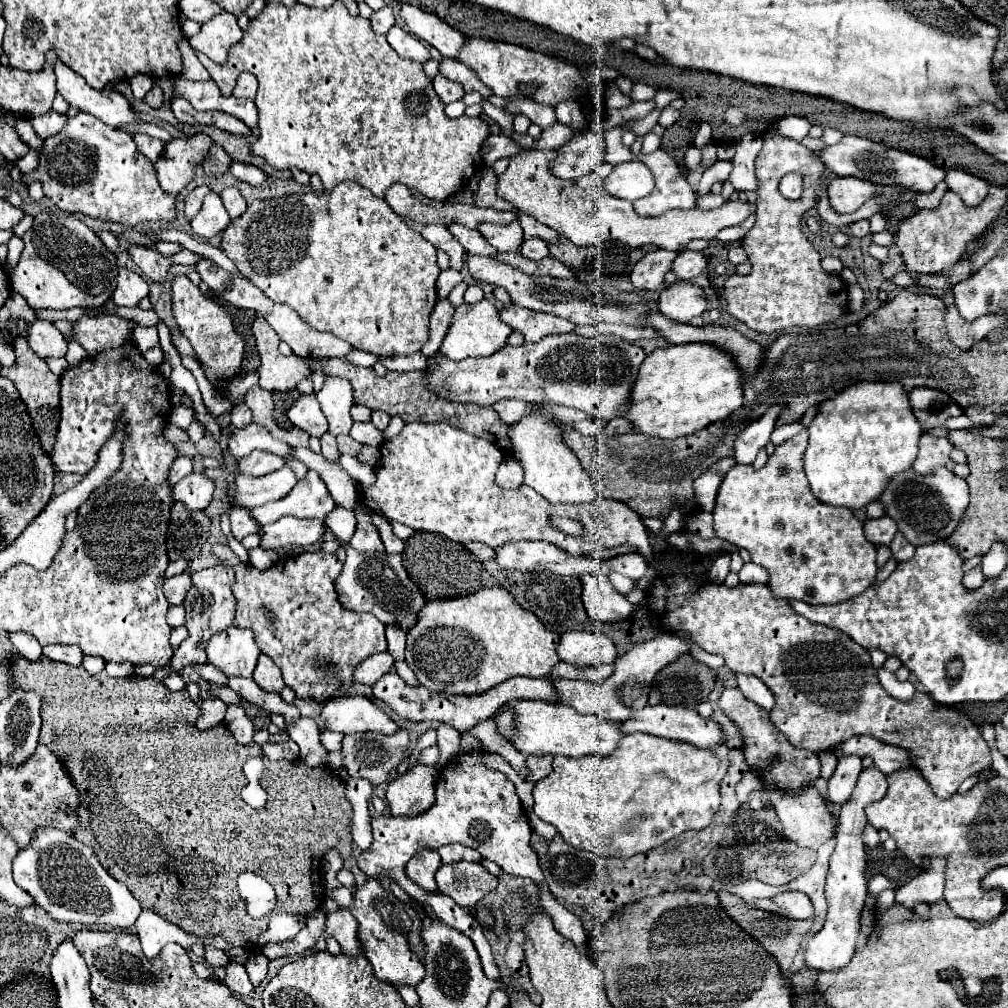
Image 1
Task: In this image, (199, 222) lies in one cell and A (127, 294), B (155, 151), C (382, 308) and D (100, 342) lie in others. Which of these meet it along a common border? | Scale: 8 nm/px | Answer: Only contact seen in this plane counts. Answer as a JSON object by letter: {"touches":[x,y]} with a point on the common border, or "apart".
{"A":"apart","B":"apart","C":{"touches":[225,227]},"D":"apart"}

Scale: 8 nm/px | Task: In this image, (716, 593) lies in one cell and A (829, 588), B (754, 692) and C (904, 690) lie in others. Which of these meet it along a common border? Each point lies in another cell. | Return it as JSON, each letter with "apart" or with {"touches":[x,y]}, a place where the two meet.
{"A":{"touches":[775,596]},"B":{"touches":[764,683]},"C":{"touches":[890,694]}}

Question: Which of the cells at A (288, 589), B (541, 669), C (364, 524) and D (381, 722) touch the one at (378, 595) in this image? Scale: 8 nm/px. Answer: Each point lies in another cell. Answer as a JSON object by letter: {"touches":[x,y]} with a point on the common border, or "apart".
{"A":{"touches":[348,608]},"B":{"touches":[418,616]},"C":{"touches":[363,552]},"D":"apart"}

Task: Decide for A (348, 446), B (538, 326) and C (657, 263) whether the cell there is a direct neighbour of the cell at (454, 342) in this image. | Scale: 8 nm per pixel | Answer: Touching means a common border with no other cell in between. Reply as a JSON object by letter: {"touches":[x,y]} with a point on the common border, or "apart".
{"A":"apart","B":{"touches":[504,320]},"C":"apart"}

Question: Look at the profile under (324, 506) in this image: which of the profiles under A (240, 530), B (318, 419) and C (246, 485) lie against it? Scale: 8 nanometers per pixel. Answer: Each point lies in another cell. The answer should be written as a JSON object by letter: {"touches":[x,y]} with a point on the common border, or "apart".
{"A":{"touches":[254,516]},"B":"apart","C":{"touches":[277,499]}}

